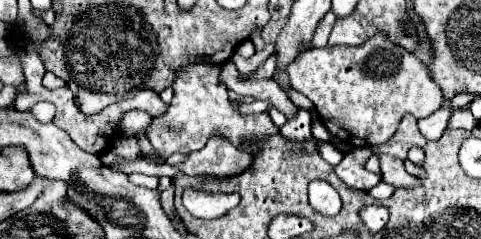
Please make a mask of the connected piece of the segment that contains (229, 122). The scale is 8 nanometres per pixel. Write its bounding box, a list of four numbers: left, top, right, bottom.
[130,63,280,165]

